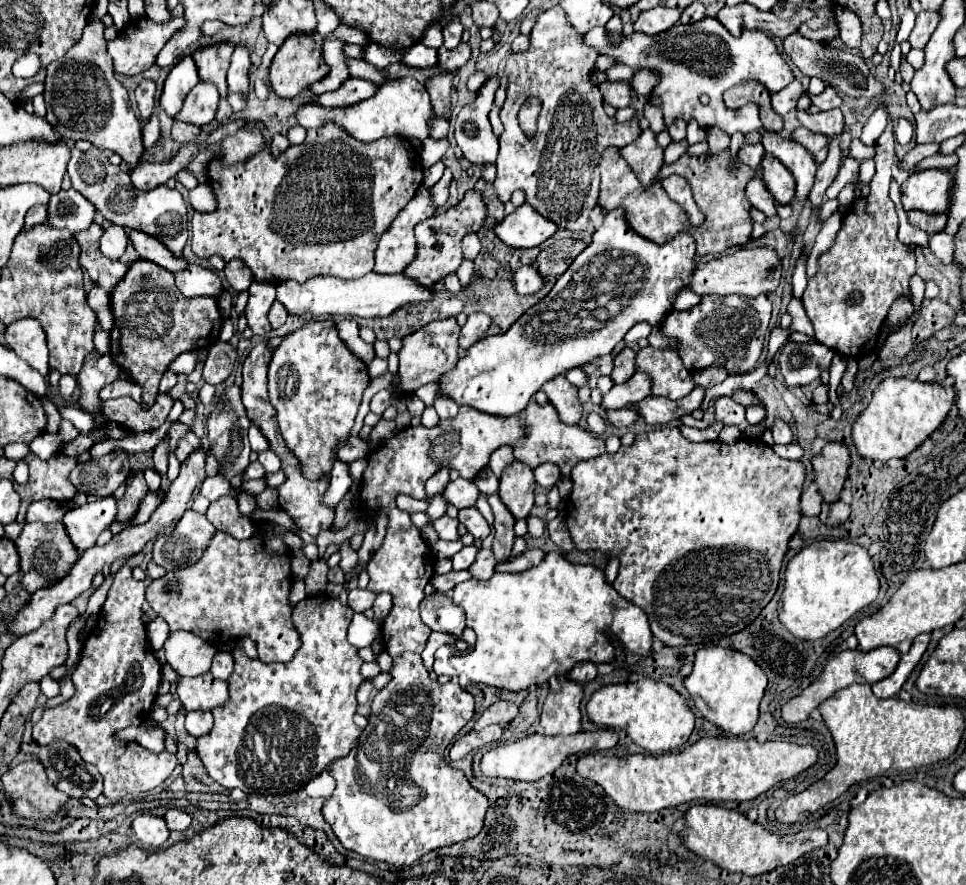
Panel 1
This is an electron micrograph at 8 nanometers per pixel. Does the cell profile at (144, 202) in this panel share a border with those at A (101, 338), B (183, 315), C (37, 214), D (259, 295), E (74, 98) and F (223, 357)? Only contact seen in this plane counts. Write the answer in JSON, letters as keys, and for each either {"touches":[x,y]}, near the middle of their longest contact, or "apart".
{"A":"apart","B":"apart","C":"apart","D":"apart","E":{"touches":[100,148]},"F":"apart"}

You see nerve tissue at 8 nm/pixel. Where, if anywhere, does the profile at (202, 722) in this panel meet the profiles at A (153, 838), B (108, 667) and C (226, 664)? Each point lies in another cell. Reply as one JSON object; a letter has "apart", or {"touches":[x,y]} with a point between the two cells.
{"A":"apart","B":"apart","C":"apart"}

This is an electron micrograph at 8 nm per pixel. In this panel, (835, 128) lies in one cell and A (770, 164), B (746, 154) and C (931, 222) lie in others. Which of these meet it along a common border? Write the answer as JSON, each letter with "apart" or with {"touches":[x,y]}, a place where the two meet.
{"A":"apart","B":"apart","C":"apart"}

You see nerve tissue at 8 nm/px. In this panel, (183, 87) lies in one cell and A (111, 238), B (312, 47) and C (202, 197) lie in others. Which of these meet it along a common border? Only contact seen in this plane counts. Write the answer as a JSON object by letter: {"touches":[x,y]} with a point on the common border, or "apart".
{"A":"apart","B":"apart","C":"apart"}

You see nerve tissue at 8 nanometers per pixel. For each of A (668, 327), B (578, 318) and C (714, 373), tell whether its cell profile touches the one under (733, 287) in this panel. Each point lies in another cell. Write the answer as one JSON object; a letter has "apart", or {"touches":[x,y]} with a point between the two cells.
{"A":{"touches":[724,295]},"B":{"touches":[692,275]},"C":"apart"}

